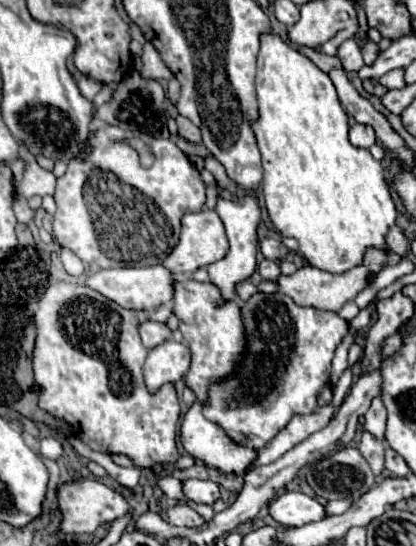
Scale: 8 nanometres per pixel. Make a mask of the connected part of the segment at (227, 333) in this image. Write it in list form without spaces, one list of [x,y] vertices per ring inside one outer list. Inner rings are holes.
[[[192,279],[174,281],[174,315],[182,321],[180,331],[192,351],[192,365],[184,379],[200,401],[206,399],[206,387],[210,381],[220,381],[234,371],[246,347],[238,305],[234,301],[220,301],[220,291],[212,283],[198,283]]]

